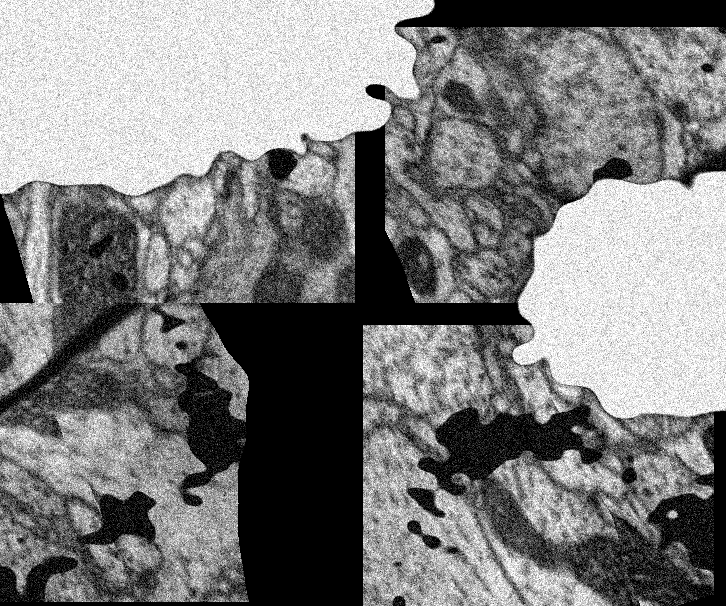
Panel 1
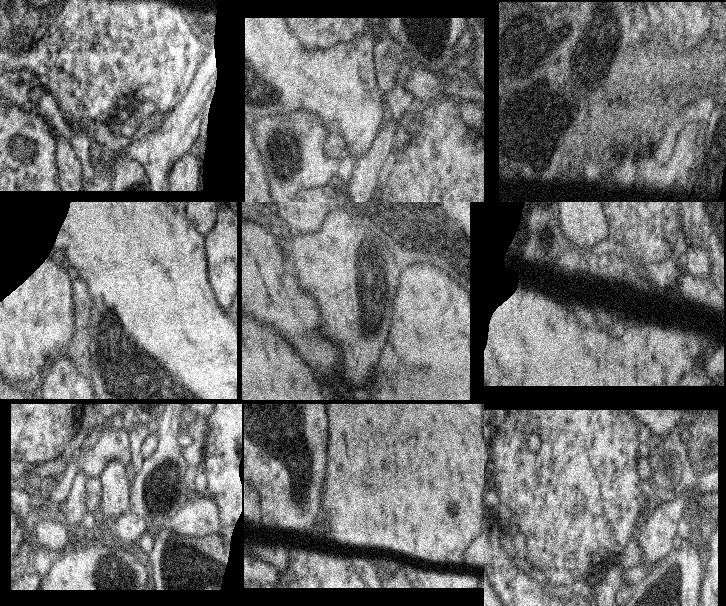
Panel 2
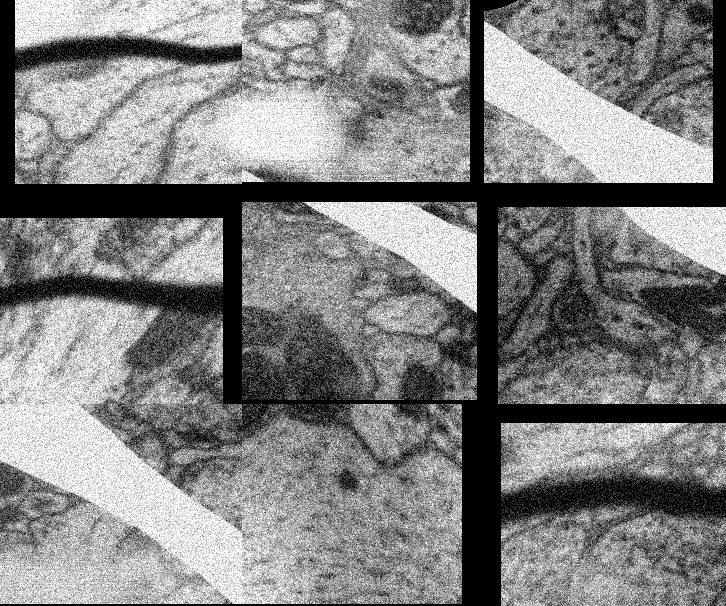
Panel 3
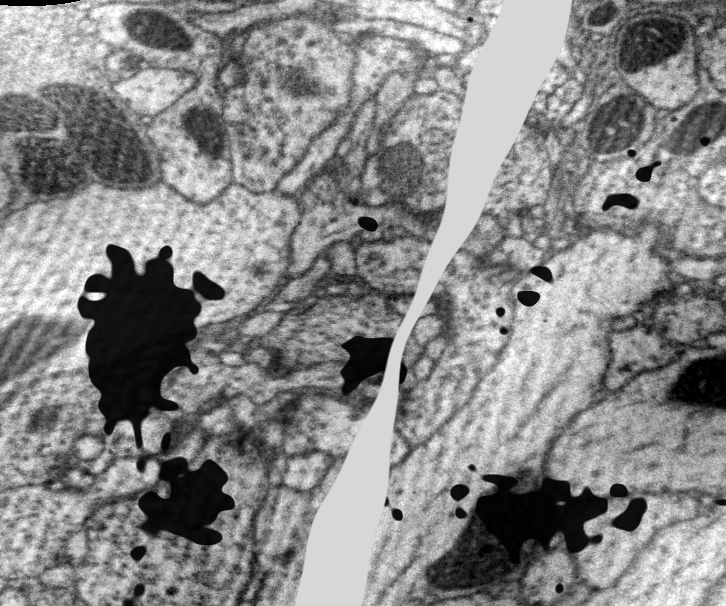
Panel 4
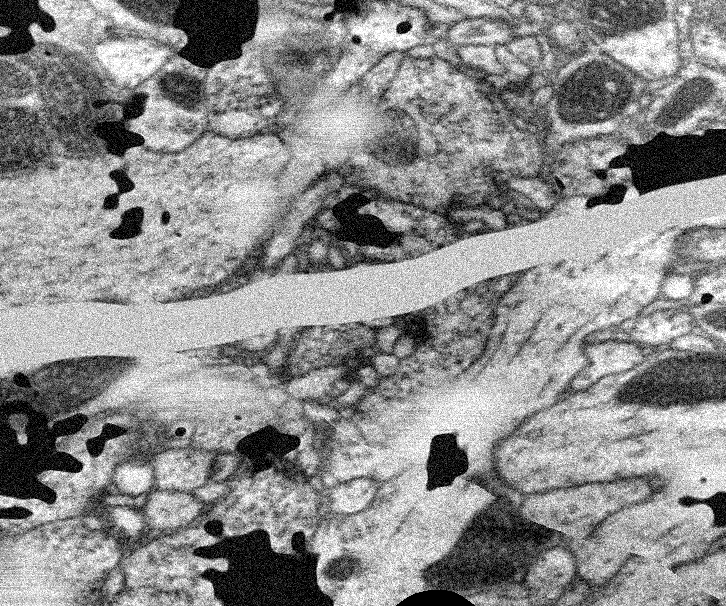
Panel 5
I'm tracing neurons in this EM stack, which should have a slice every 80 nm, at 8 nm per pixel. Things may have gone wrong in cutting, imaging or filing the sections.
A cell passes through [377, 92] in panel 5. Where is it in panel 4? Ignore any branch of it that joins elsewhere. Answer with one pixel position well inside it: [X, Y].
[398, 86]

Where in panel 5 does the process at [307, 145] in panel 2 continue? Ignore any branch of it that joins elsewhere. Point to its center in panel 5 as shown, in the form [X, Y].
[609, 357]

